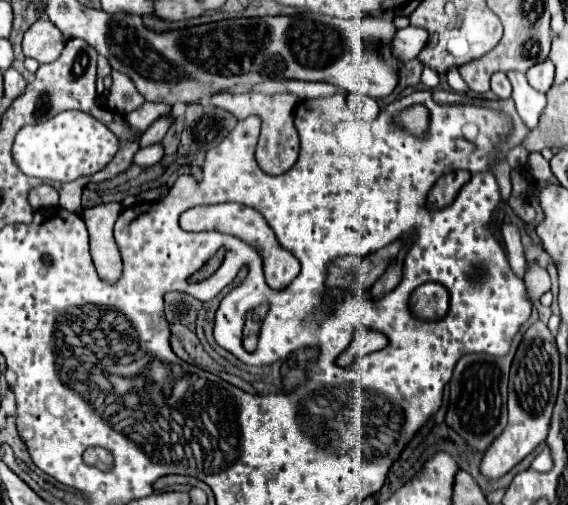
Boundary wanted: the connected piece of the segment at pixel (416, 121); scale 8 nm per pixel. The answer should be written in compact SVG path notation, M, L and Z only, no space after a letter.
M412 106L396 115L396 124L409 132L422 134L428 126L428 110L424 106Z

